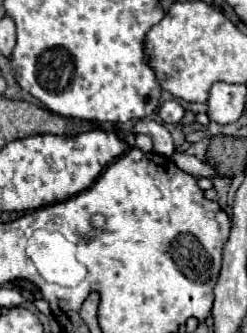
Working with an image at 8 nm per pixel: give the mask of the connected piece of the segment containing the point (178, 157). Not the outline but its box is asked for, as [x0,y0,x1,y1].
[171,151,215,177]

